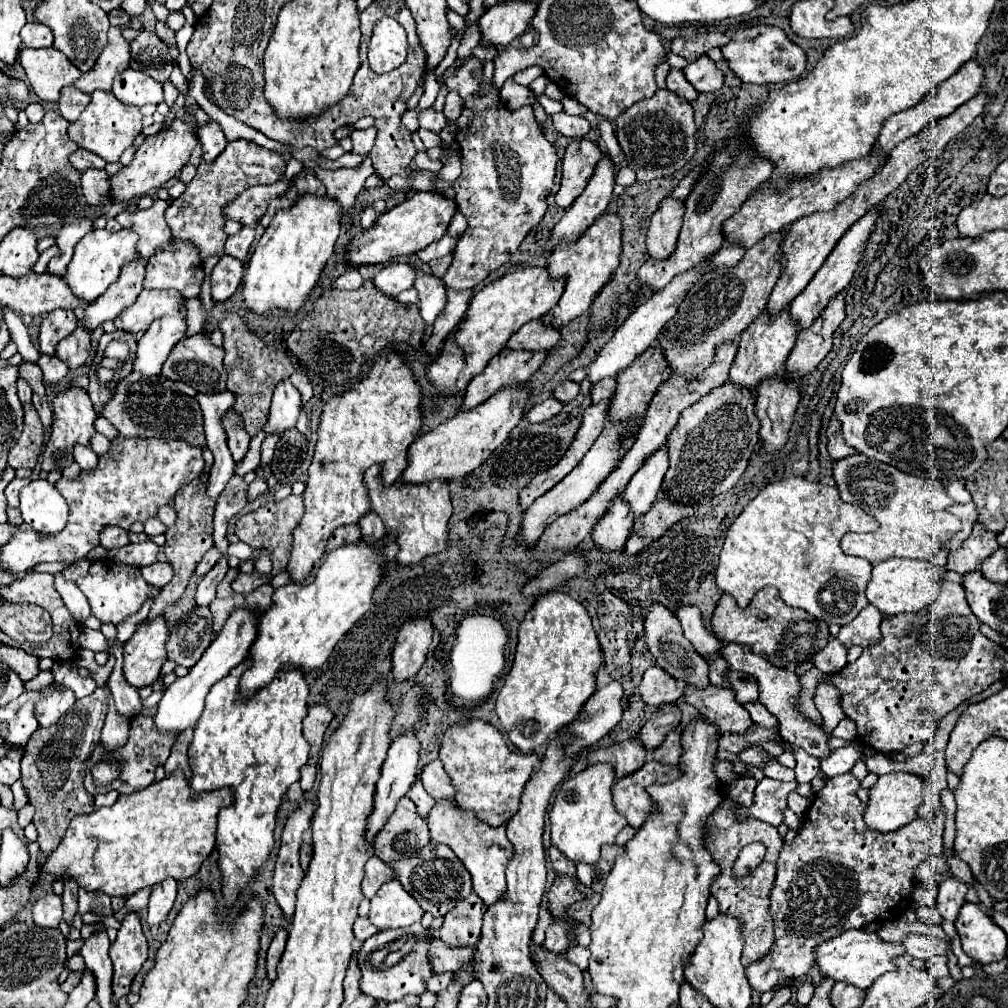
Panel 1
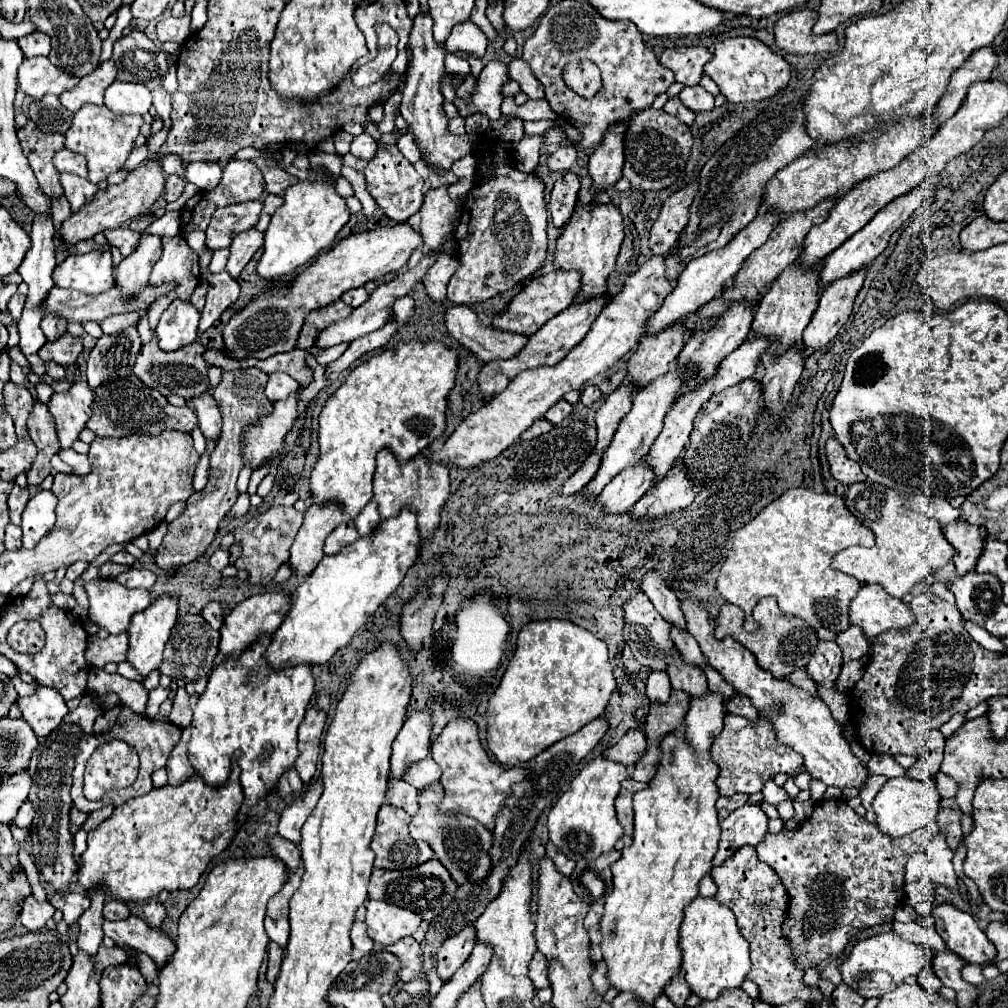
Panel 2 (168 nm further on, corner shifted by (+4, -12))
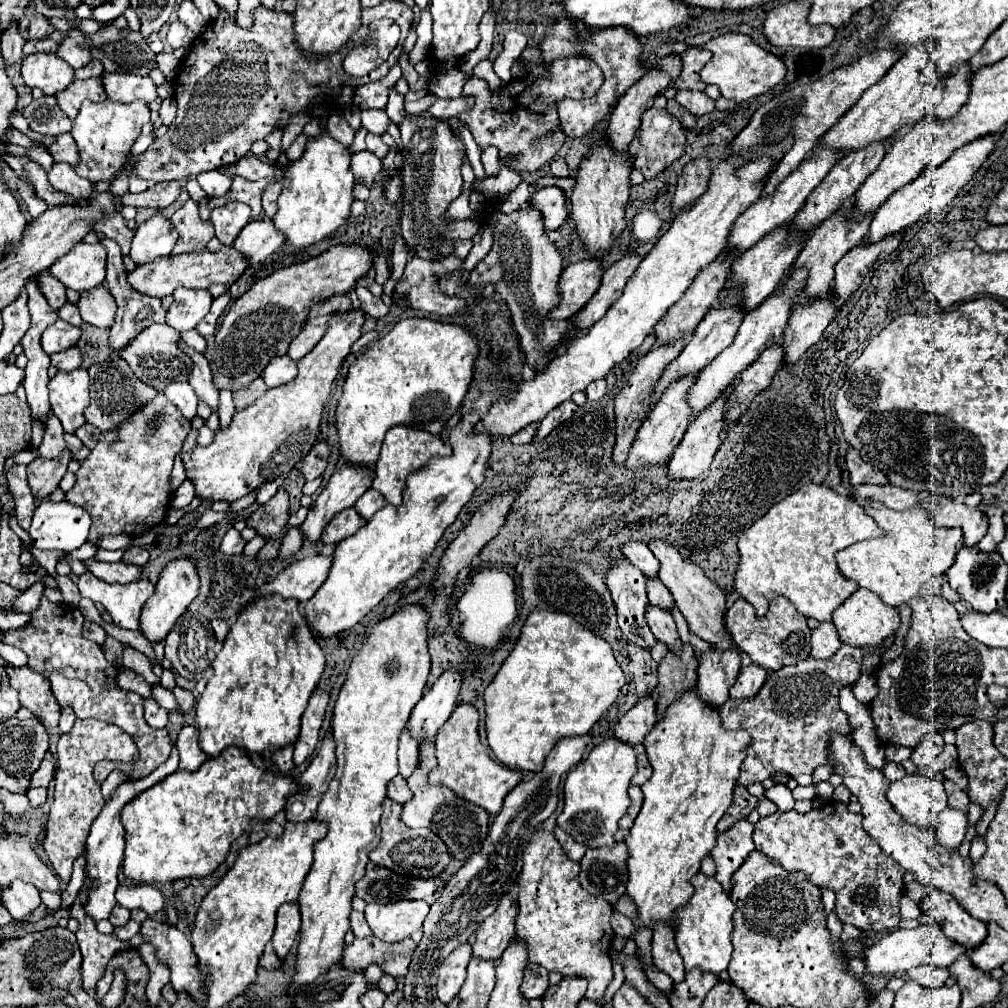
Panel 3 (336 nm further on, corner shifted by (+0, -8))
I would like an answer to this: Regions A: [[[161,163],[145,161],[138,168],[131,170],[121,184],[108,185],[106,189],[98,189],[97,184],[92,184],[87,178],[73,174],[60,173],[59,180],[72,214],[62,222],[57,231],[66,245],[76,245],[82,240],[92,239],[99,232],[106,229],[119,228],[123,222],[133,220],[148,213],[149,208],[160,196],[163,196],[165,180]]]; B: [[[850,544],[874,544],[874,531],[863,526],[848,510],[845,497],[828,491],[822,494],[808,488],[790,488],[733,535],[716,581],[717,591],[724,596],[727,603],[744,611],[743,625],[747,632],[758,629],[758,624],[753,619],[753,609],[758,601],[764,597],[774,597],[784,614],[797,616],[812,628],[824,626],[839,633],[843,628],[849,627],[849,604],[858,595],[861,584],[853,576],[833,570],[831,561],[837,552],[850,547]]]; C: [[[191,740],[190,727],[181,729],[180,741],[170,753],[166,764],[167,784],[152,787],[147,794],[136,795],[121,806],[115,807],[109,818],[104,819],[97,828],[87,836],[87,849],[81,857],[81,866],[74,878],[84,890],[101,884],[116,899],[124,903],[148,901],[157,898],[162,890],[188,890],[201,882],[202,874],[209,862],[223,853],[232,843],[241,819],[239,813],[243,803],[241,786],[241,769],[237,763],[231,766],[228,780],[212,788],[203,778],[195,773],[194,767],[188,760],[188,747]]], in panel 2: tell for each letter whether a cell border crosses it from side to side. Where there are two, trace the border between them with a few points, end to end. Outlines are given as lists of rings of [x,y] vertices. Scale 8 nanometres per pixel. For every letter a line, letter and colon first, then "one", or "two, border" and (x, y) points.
A: two, border (98, 190), (86, 201), (73, 213)
B: one
C: two, border (195, 773), (179, 784), (167, 783)

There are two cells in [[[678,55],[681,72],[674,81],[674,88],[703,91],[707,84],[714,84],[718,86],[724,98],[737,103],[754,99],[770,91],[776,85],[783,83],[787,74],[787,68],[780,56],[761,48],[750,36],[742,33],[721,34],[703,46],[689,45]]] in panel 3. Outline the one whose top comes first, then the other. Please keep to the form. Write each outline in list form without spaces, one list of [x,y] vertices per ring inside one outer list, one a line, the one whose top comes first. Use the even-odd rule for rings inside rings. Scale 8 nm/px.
[[[727,32],[703,44],[703,47],[707,48],[712,56],[700,71],[700,79],[706,84],[718,86],[721,95],[727,100],[741,103],[754,99],[785,81],[787,68],[782,58],[755,44],[750,36]]]
[[[689,45],[678,55],[681,61],[681,72],[674,81],[673,87],[678,90],[705,90],[707,84],[700,79],[700,71],[709,62],[712,53],[703,46]]]

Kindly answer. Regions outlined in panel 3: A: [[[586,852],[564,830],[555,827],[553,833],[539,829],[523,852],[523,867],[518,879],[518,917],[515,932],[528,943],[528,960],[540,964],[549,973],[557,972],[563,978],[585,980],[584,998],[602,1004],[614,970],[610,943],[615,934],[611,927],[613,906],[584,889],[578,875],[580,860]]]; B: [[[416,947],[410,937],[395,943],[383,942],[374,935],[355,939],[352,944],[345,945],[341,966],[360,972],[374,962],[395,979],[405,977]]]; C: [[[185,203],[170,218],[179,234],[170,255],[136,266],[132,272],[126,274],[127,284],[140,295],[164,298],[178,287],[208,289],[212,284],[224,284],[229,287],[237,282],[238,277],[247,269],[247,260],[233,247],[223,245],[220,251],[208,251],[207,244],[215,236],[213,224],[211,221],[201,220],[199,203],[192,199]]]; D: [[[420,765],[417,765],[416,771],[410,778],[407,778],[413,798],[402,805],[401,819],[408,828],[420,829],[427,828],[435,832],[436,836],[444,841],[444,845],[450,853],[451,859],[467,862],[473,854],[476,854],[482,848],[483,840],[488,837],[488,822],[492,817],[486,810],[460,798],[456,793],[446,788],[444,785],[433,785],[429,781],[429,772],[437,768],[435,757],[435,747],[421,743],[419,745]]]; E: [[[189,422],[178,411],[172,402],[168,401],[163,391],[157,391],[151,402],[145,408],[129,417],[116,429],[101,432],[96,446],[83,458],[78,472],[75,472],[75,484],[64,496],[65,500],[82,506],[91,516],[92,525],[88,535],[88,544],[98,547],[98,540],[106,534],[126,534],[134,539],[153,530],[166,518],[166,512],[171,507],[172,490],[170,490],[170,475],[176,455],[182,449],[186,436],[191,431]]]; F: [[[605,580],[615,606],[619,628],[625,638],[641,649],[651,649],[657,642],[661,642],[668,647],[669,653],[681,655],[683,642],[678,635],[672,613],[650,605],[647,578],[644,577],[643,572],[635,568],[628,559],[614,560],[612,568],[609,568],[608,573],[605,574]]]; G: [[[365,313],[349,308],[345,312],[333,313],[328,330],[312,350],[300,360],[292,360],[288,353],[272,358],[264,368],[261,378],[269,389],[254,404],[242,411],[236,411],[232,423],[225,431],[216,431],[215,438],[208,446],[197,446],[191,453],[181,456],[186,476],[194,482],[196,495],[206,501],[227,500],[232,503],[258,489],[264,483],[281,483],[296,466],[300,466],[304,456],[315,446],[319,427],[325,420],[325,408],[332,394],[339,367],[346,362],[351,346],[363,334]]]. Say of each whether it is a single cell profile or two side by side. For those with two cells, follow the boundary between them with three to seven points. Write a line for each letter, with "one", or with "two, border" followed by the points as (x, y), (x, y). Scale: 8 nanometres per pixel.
A: two, border (553, 833), (552, 835), (562, 851), (570, 859), (578, 862)
B: one
C: two, border (206, 249), (187, 252), (168, 256)
D: one
E: one
F: two, border (649, 604), (644, 612), (645, 621), (657, 641)
G: two, border (297, 361), (295, 377), (288, 383), (269, 389)

